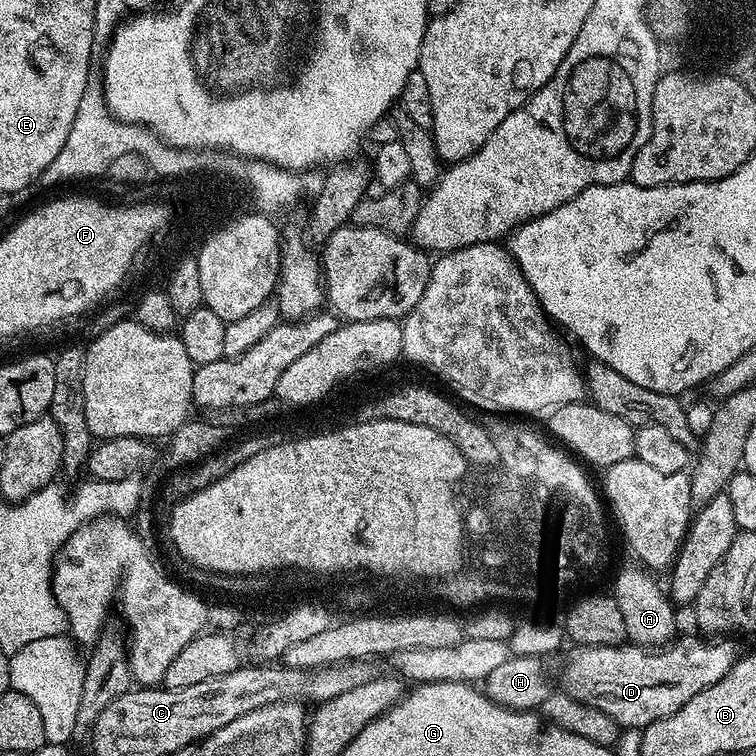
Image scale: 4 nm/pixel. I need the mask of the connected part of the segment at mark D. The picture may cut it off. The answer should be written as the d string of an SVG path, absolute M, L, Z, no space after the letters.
M681 635L659 650L631 642L597 648L577 647L564 668L563 691L578 698L578 702L586 702L586 706L602 710L602 714L610 714L621 729L643 730L658 718L682 710L694 694L702 694L706 686L714 686L736 664L738 651L732 641L735 639L695 635Z

